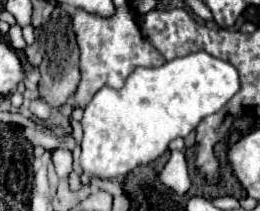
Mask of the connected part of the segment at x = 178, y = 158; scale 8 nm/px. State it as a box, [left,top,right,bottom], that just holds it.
[160,151,190,195]

